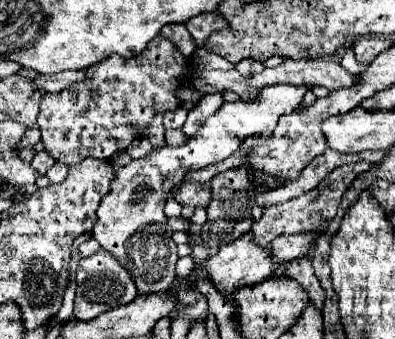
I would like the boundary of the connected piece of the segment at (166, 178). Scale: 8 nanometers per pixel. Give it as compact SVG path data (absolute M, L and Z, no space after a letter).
M273 84L265 86L251 102L225 102L183 146L153 148L147 156L131 160L131 164L117 170L109 194L97 208L97 222L91 234L101 248L115 254L129 270L139 294L165 292L175 282L177 244L171 238L173 232L167 226L167 216L163 214L171 188L181 184L187 172L195 172L229 158L235 150L239 150L245 138L271 136L279 116L291 114L299 108L307 90L309 88L305 86Z

